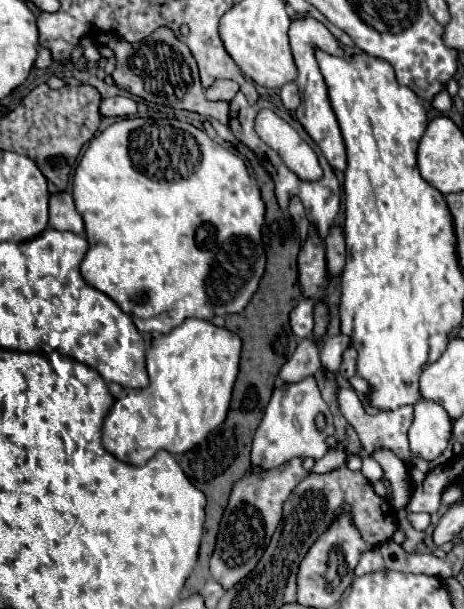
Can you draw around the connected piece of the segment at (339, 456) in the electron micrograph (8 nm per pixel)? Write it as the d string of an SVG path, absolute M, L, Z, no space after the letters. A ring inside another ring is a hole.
M343 447L335 449L335 451L329 451L323 459L319 459L319 461L313 465L311 473L329 473L329 471L337 469L337 467L345 461L345 457L347 457L347 453L345 453Z

